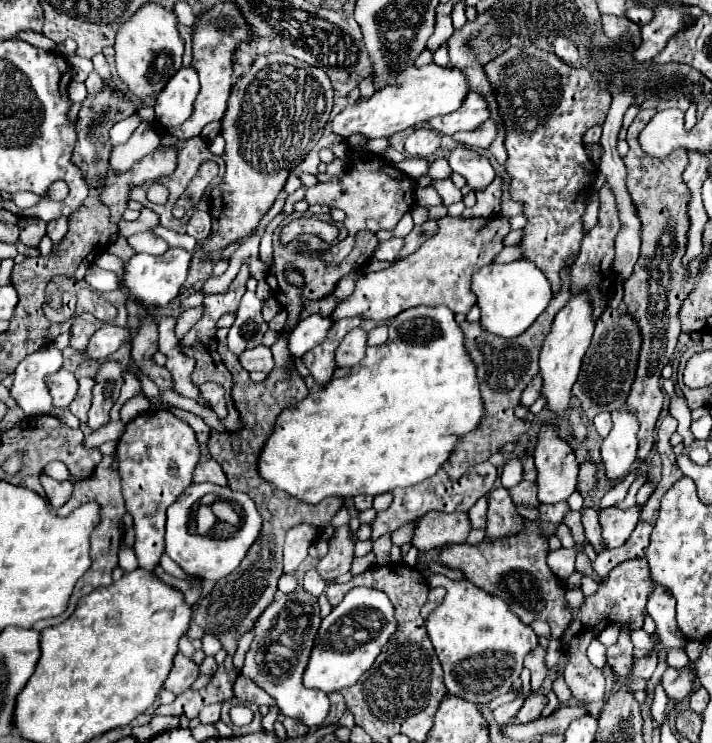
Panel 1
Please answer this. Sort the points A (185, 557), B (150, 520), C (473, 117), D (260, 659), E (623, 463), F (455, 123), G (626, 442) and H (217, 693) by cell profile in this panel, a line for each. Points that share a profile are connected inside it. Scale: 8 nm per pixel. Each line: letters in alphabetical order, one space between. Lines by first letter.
A
B
C F
D
E G
H

